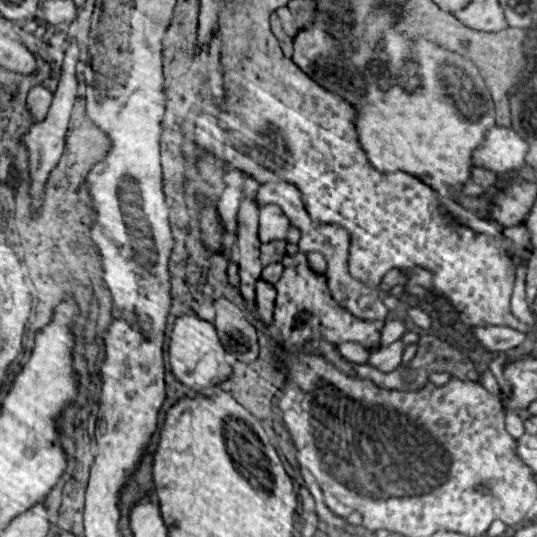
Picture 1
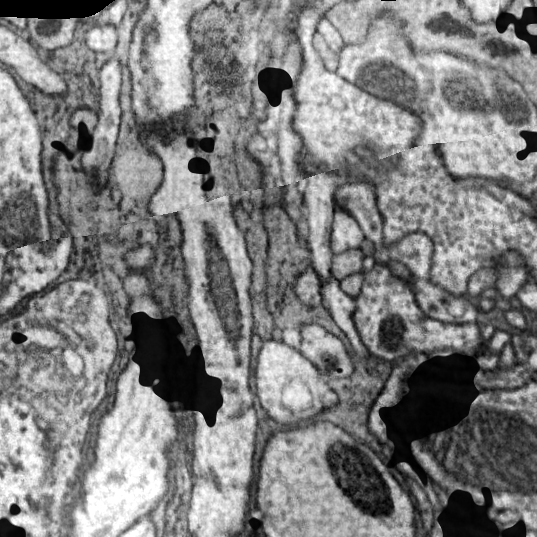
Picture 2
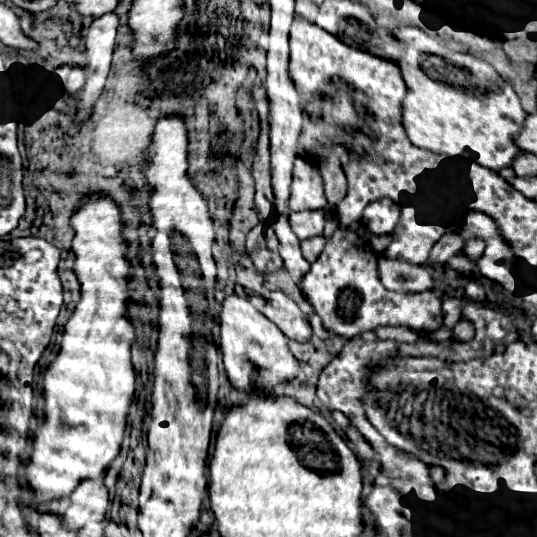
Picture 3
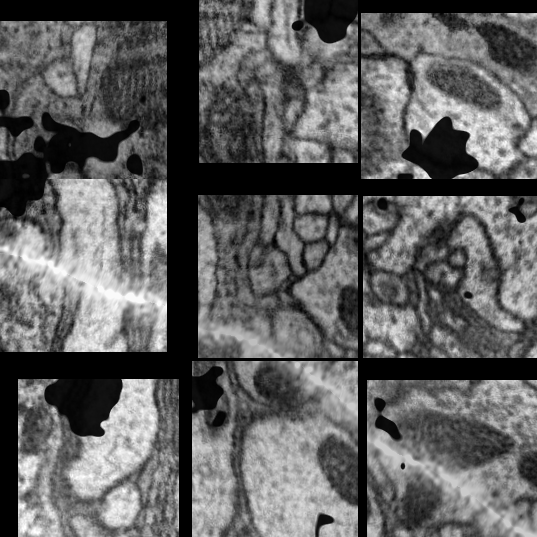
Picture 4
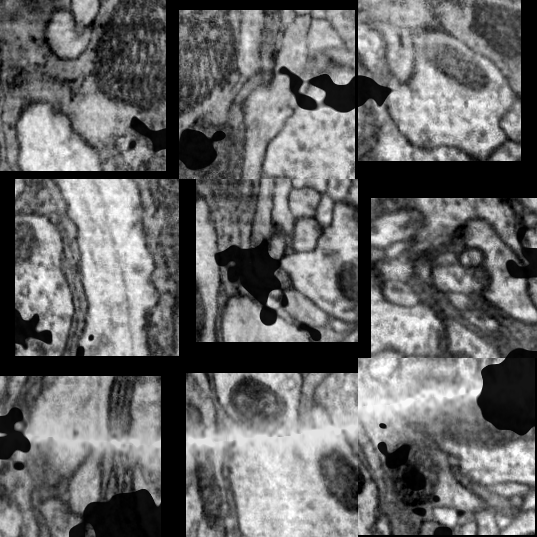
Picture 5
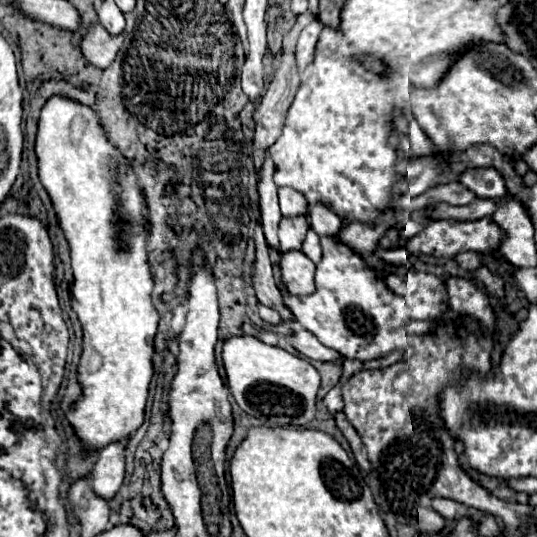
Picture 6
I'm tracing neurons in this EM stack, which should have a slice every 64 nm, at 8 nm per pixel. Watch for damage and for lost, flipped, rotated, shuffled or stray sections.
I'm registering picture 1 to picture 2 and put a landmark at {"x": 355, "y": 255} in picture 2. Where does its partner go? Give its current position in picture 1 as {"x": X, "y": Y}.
{"x": 279, "y": 240}

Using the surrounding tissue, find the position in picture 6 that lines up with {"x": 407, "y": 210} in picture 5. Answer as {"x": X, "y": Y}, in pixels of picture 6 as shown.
{"x": 400, "y": 202}

